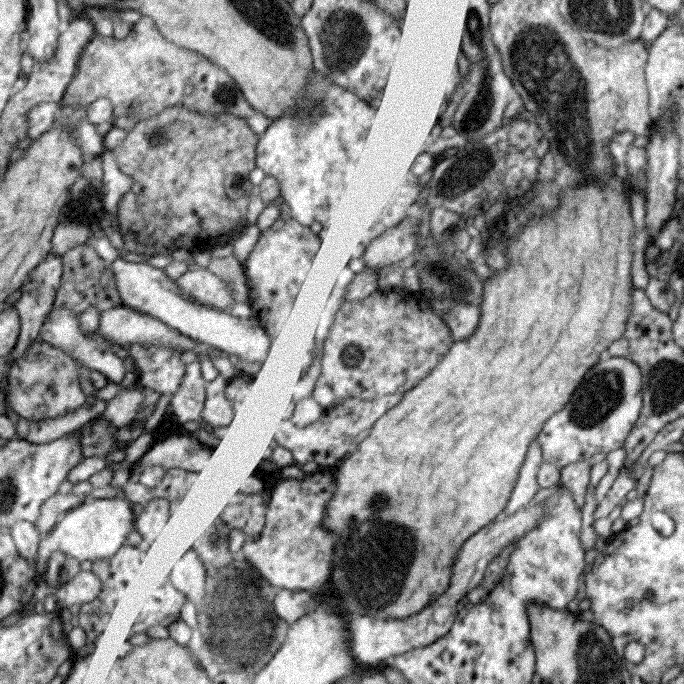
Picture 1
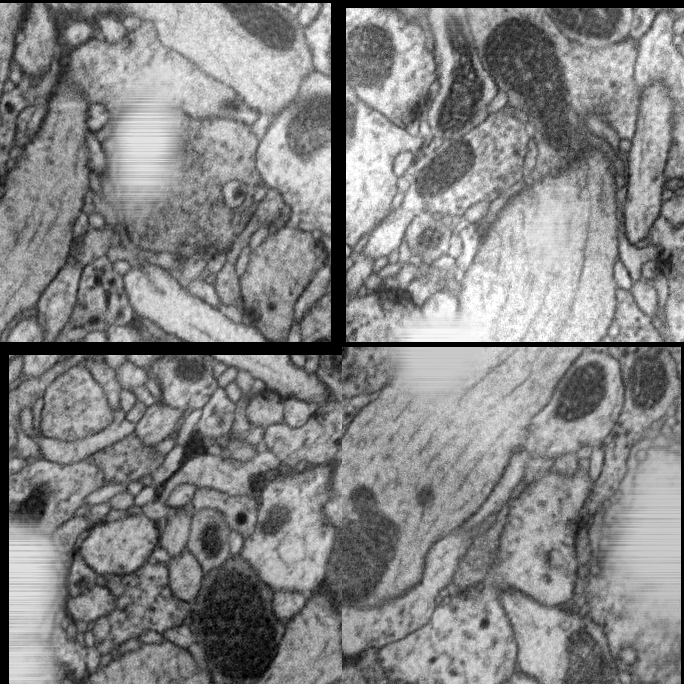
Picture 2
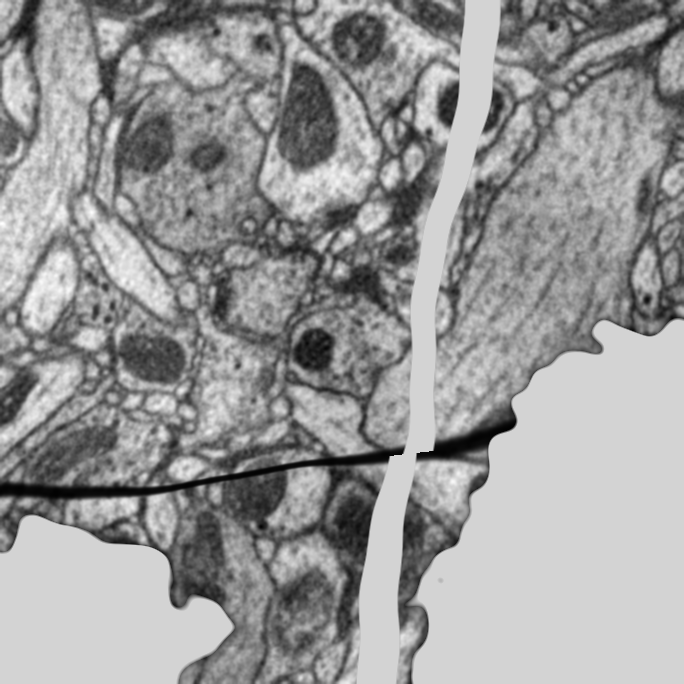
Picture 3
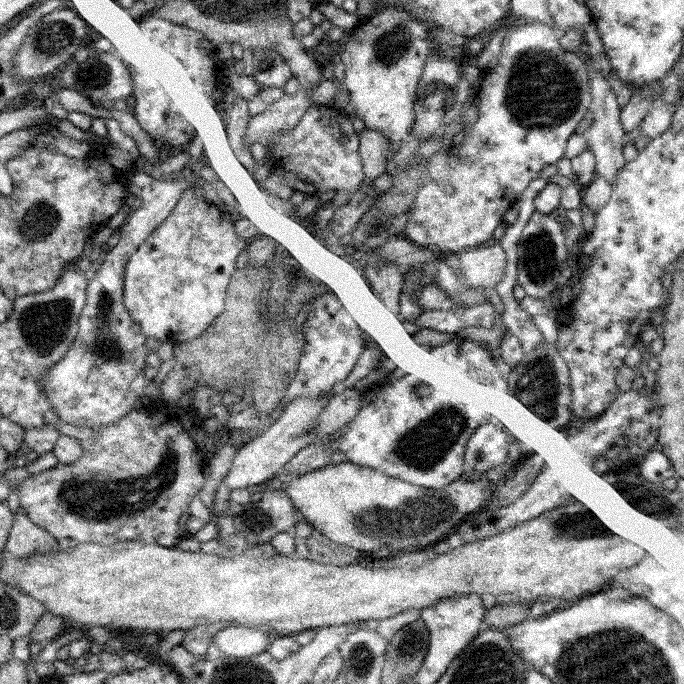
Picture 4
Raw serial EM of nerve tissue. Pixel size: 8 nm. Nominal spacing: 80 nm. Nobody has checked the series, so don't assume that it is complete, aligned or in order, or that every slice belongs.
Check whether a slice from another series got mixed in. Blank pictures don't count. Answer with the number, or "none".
4

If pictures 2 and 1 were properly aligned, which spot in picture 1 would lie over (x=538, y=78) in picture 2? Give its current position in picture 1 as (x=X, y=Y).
(x=554, y=79)

